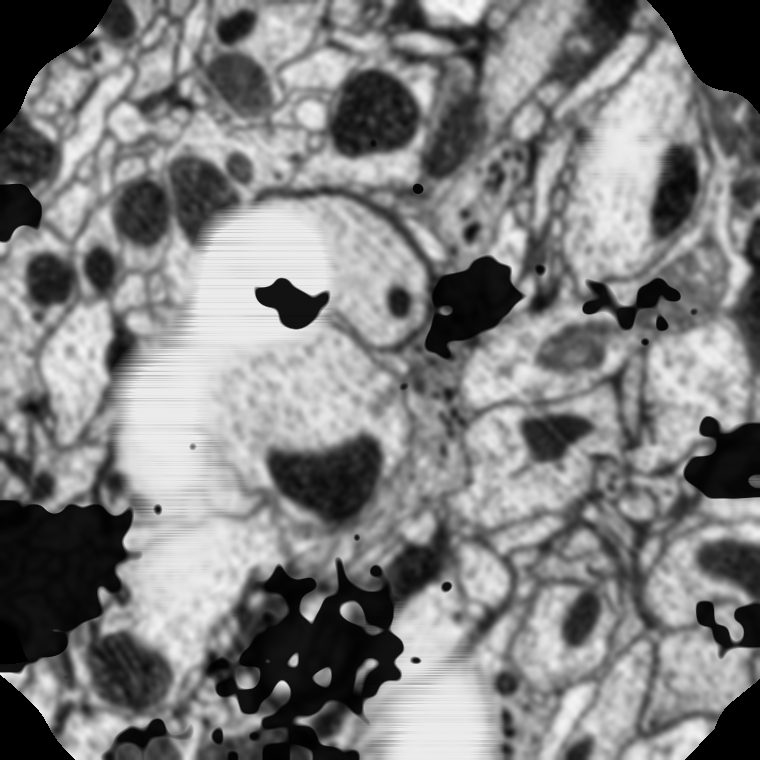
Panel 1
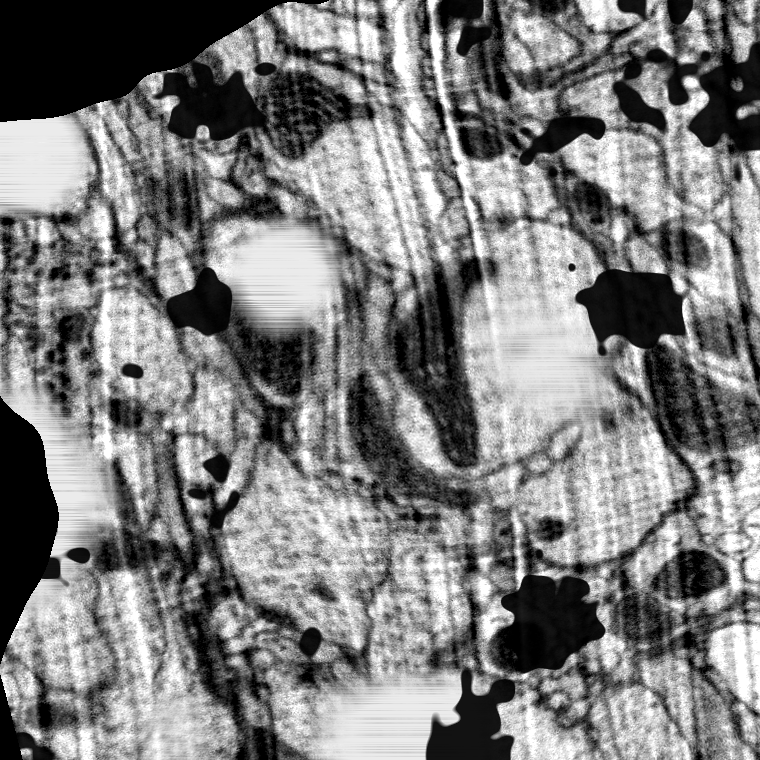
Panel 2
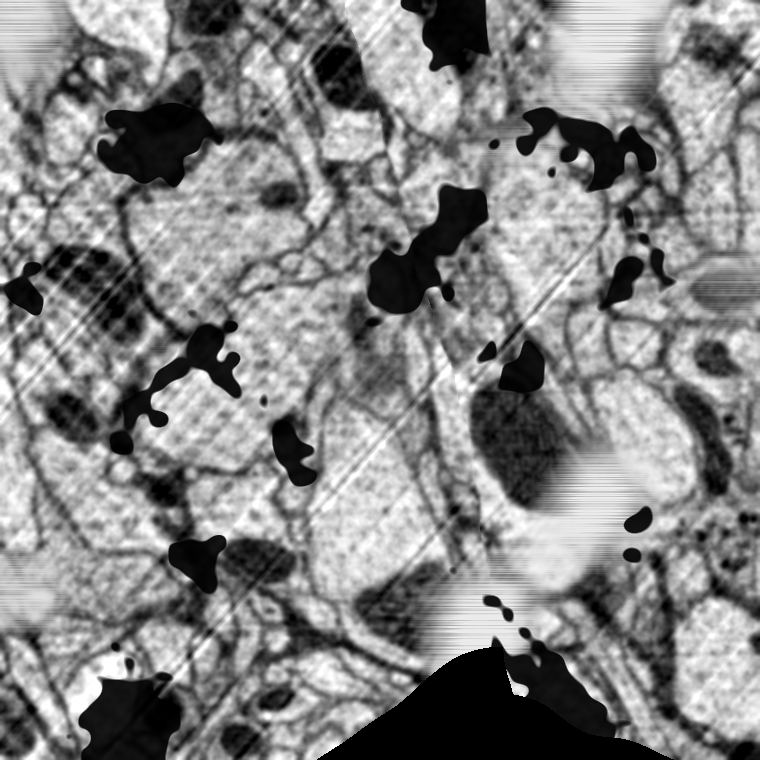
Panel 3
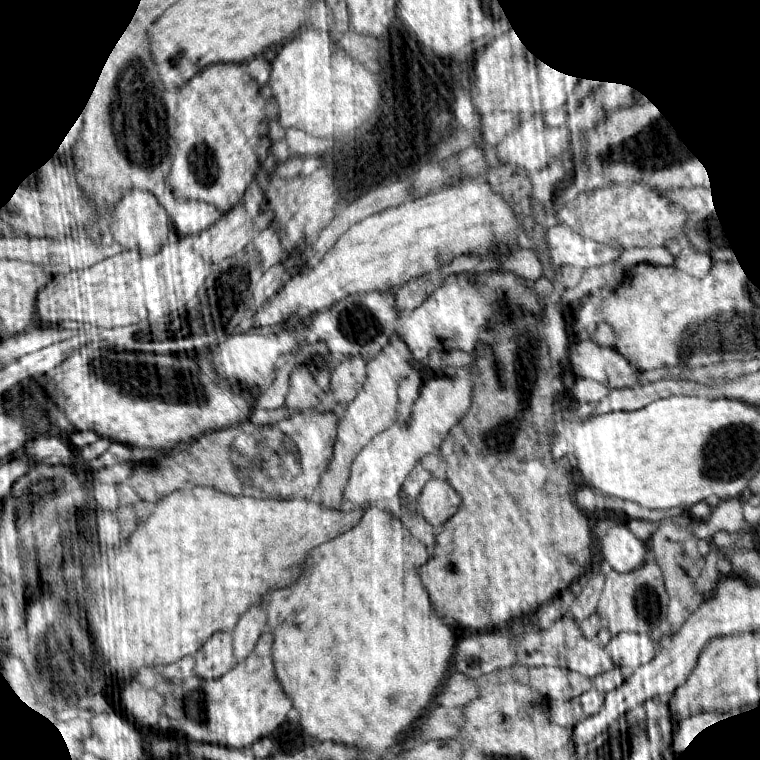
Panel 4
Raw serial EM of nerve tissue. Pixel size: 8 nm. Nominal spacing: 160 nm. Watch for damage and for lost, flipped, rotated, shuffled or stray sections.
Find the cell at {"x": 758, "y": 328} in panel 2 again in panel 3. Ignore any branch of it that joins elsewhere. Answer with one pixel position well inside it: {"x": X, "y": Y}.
{"x": 24, "y": 323}

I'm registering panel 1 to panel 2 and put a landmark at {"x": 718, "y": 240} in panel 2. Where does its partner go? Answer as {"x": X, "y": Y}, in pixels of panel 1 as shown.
{"x": 83, "y": 228}

